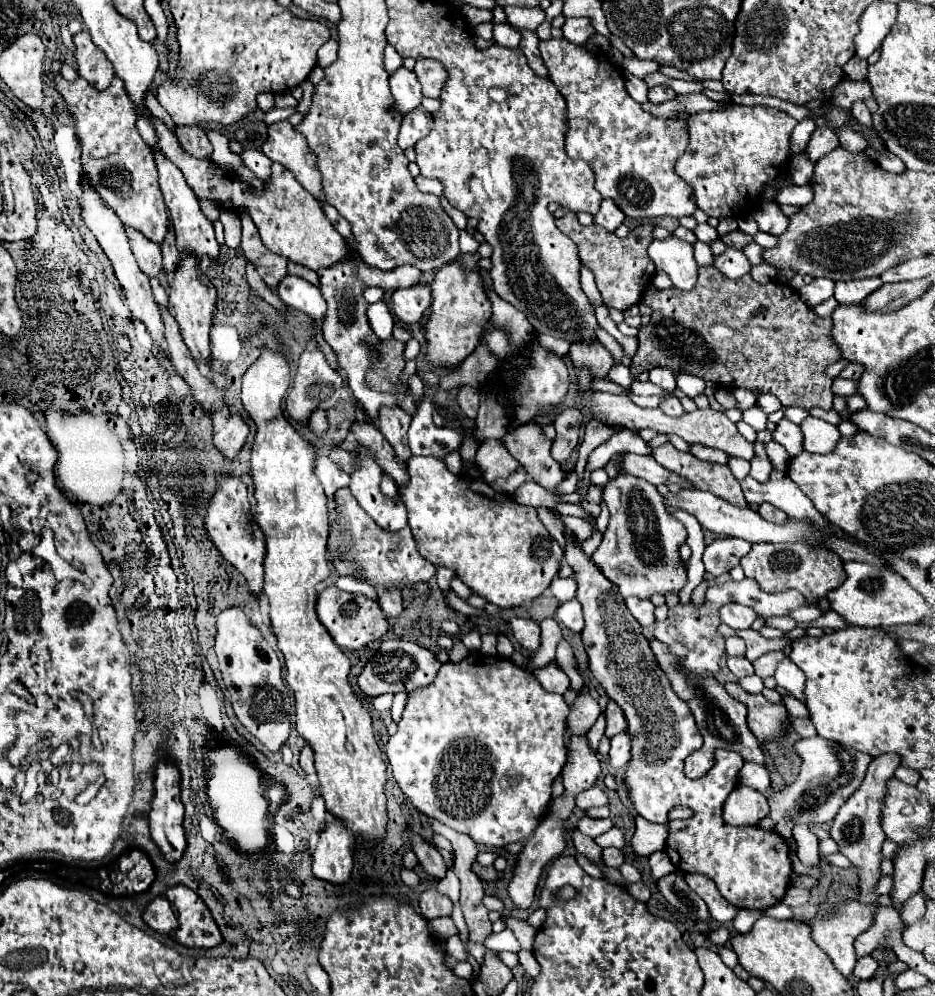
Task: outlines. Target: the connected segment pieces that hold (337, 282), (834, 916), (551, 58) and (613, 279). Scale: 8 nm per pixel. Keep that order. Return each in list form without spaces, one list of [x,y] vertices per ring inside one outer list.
[[[356,250],[350,258],[338,262],[334,266],[318,270],[318,278],[320,278],[318,288],[324,296],[324,300],[328,302],[328,310],[326,310],[326,316],[322,322],[324,340],[334,348],[342,372],[348,376],[350,390],[354,392],[354,396],[360,400],[360,404],[368,410],[368,414],[372,418],[378,416],[378,406],[396,404],[396,398],[394,398],[394,394],[374,394],[374,390],[366,390],[366,386],[362,382],[362,378],[366,378],[366,366],[370,366],[370,350],[366,350],[364,340],[378,342],[378,336],[370,328],[370,322],[366,316],[368,302],[364,300],[362,294],[368,286],[378,286],[378,288],[388,288],[388,290],[410,288],[410,286],[418,284],[420,274],[422,272],[418,272],[414,266],[398,266],[394,270],[378,270],[378,268],[366,266]]]
[[[844,900],[838,906],[834,906],[832,912],[818,912],[808,924],[812,928],[812,938],[822,948],[834,966],[848,978],[856,964],[856,952],[854,952],[854,940],[870,928],[870,918],[874,916],[874,906],[862,904],[860,900]]]
[[[550,38],[540,42],[540,54],[550,80],[566,100],[566,148],[564,150],[570,158],[584,160],[590,164],[596,178],[596,190],[602,194],[602,198],[614,200],[616,206],[628,218],[692,216],[696,210],[694,194],[690,194],[690,188],[686,186],[686,182],[682,182],[674,174],[674,162],[678,160],[678,154],[686,150],[686,142],[688,142],[686,124],[676,118],[656,118],[644,112],[642,105],[632,100],[630,94],[626,92],[622,68],[614,66],[614,62],[604,52],[590,52],[584,46],[568,42],[566,38],[560,38],[560,40]]]
[[[566,212],[562,218],[556,220],[556,226],[560,232],[564,232],[580,252],[580,262],[592,270],[596,276],[596,286],[602,294],[602,300],[608,308],[618,308],[626,310],[634,304],[640,302],[640,296],[644,294],[646,286],[656,274],[654,262],[648,258],[648,246],[652,242],[652,226],[650,224],[640,224],[638,228],[630,230],[626,238],[618,238],[616,234],[602,230],[602,226],[592,224],[592,226],[582,226],[576,220],[574,212]]]

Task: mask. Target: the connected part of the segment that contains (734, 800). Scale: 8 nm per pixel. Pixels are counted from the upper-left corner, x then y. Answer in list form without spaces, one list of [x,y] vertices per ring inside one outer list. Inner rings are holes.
[[[736,786],[724,804],[724,820],[734,826],[758,824],[770,814],[768,800],[750,786]]]

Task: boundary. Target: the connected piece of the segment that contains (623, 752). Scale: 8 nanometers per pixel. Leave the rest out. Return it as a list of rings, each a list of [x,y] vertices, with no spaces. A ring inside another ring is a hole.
[[[622,732],[622,734],[614,736],[610,744],[612,744],[612,748],[608,752],[608,760],[610,760],[610,766],[618,770],[630,760],[630,738],[626,732]]]

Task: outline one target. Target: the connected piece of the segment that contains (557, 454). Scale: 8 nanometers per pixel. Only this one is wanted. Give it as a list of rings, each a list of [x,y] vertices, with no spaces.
[[[564,406],[562,410],[558,410],[554,418],[554,428],[556,428],[556,440],[552,442],[552,458],[564,464],[574,452],[574,448],[578,446],[580,428],[582,428],[582,412],[578,408]]]

